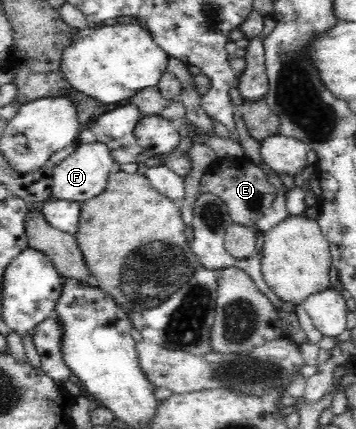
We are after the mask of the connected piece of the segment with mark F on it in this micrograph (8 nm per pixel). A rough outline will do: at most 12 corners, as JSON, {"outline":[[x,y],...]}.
{"outline":[[79,143],[52,173],[52,198],[84,202],[119,171],[108,145]]}

